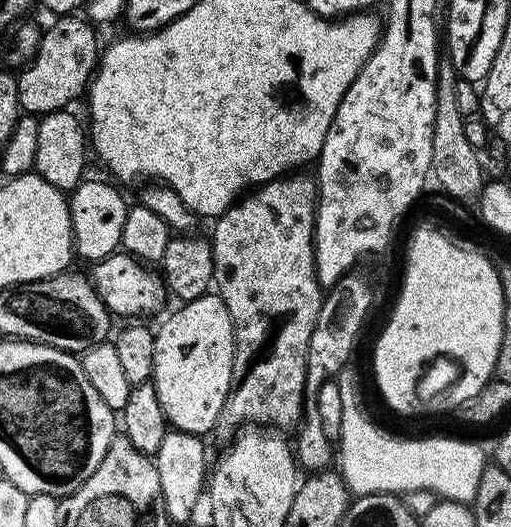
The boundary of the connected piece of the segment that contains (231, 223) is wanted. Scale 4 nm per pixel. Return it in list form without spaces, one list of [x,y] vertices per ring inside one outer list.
[[[301,170],[294,171],[292,174],[286,174],[283,176],[278,176],[275,180],[269,180],[267,183],[254,187],[252,191],[248,193],[244,198],[238,199],[234,202],[227,211],[222,212],[220,216],[216,217],[215,223],[217,224],[213,228],[213,236],[211,235],[211,243],[213,245],[213,257],[215,258],[215,270],[213,271],[213,282],[215,285],[216,295],[220,296],[222,302],[227,306],[227,314],[231,314],[231,322],[233,323],[233,342],[235,345],[235,360],[238,365],[249,364],[245,368],[245,373],[240,373],[239,379],[236,381],[235,387],[232,392],[230,392],[227,402],[223,406],[223,410],[219,414],[217,419],[217,427],[215,429],[215,436],[219,439],[225,440],[224,442],[229,442],[234,439],[235,433],[242,427],[241,420],[249,420],[245,422],[269,422],[265,420],[272,420],[272,425],[279,428],[284,428],[283,426],[289,426],[290,429],[296,429],[303,416],[303,393],[305,391],[305,375],[307,374],[307,350],[309,349],[309,343],[311,342],[311,330],[315,330],[315,322],[319,318],[319,310],[321,309],[321,302],[323,299],[323,289],[321,283],[317,281],[317,271],[315,270],[315,258],[313,257],[313,227],[315,226],[315,218],[317,217],[317,181],[312,175],[304,176],[306,173]]]

